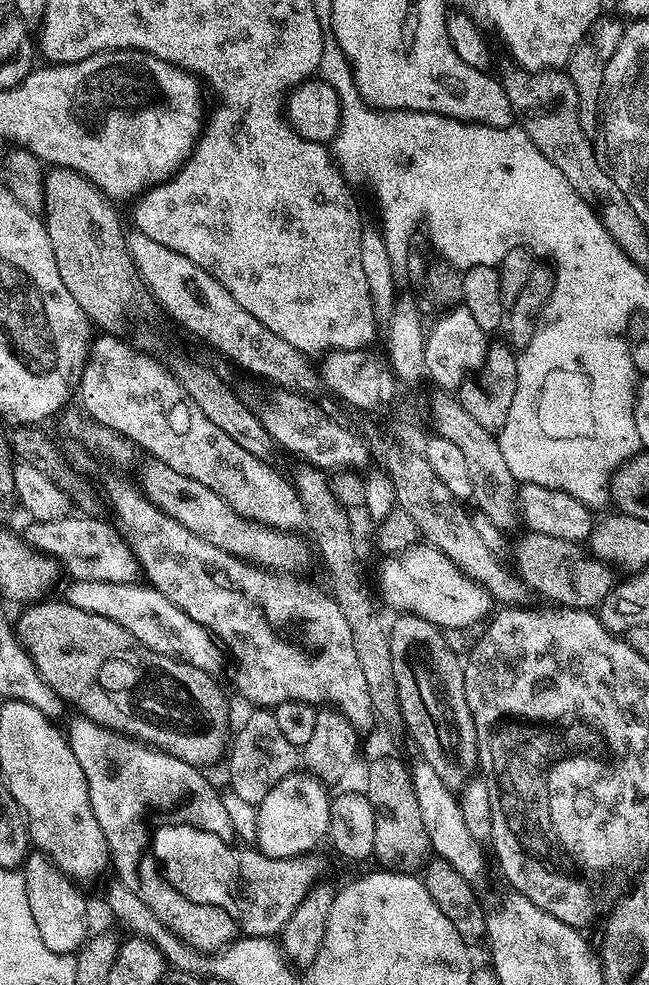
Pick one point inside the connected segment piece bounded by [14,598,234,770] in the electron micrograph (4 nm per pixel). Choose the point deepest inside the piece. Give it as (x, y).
(114, 680)

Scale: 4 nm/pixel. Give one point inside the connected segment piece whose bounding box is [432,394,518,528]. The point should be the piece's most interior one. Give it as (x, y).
(495, 490)

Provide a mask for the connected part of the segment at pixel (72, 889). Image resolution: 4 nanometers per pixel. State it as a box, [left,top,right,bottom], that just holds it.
[22,850,90,956]

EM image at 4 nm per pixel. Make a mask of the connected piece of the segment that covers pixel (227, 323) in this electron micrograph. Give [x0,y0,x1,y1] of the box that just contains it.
[127,231,317,388]

